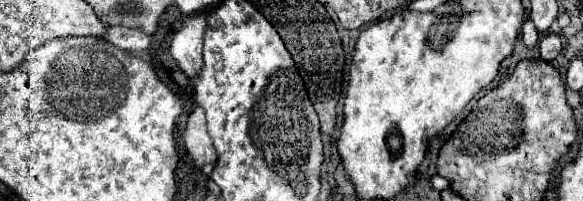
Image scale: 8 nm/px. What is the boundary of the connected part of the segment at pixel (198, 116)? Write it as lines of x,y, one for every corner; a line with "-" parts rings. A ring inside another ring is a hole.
197,107
189,115
183,139
185,139
185,149
187,149
187,153
191,155
191,159
195,161
197,167
201,167
205,163
213,163
217,159
213,141
207,133
207,119
205,119
203,107

